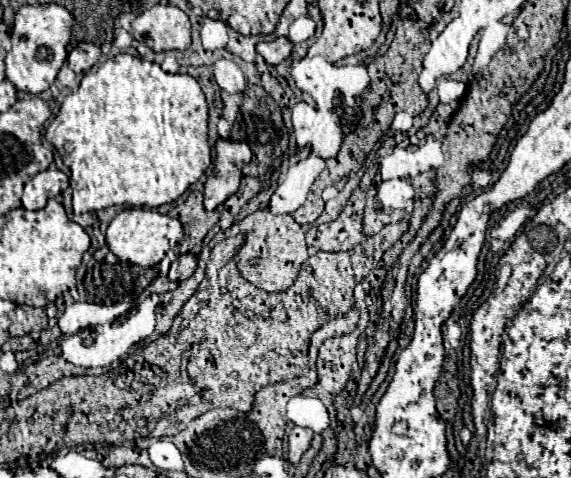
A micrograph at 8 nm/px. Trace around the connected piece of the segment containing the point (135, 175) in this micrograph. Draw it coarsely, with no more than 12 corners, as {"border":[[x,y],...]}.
{"border":[[118,54],[44,136],[74,214],[178,200],[208,170],[190,74]]}

